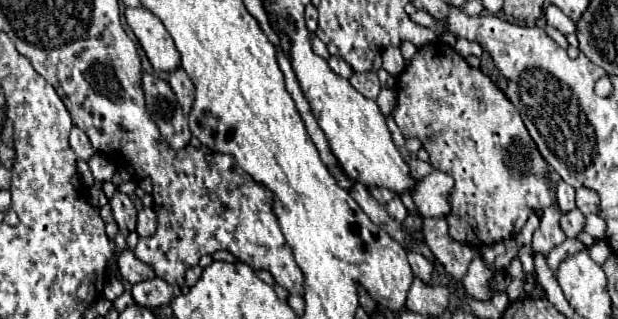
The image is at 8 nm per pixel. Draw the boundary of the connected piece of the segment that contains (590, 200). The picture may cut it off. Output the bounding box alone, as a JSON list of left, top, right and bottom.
[577,188,599,214]

